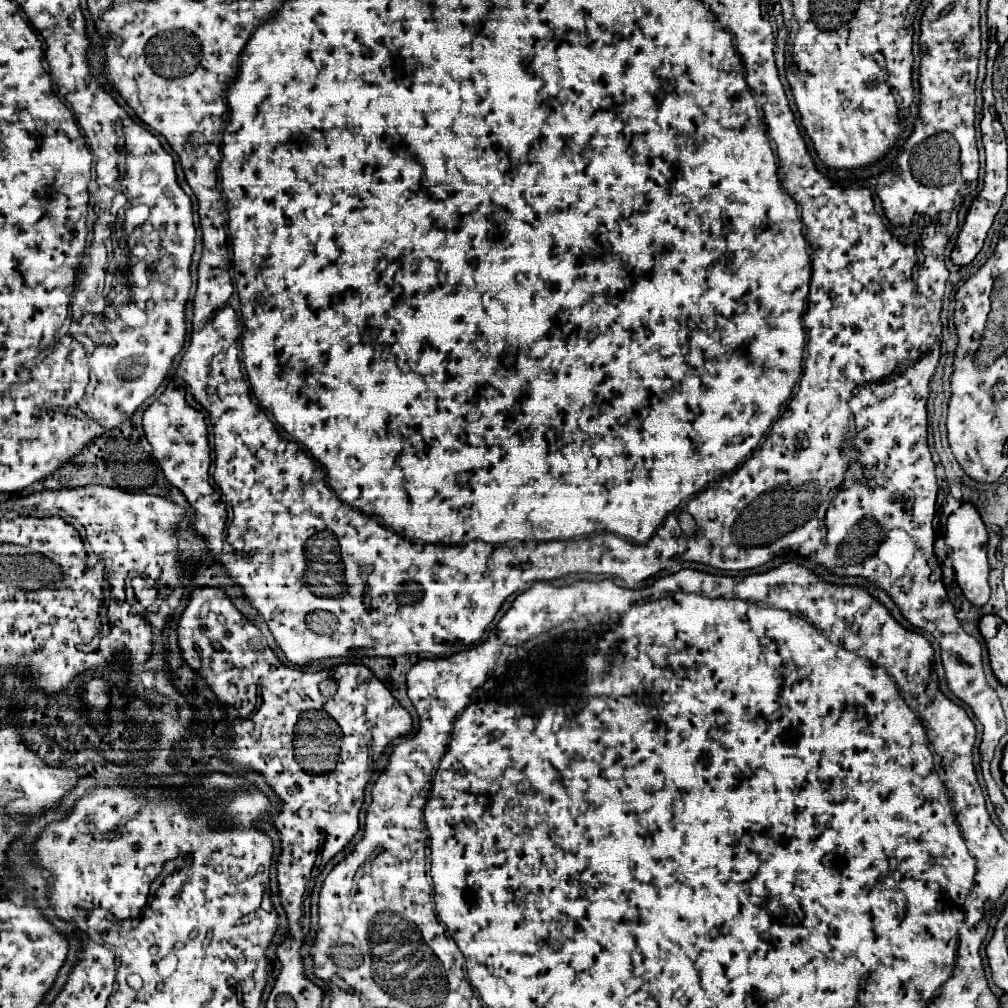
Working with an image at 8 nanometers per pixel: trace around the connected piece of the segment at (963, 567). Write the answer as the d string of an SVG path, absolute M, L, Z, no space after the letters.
M972 503L960 505L960 509L948 517L948 527L946 527L946 545L950 551L956 583L960 585L964 597L972 605L986 605L990 599L990 585L988 585L988 557L986 557L986 543L988 543L988 533L986 527L980 519L980 513Z

